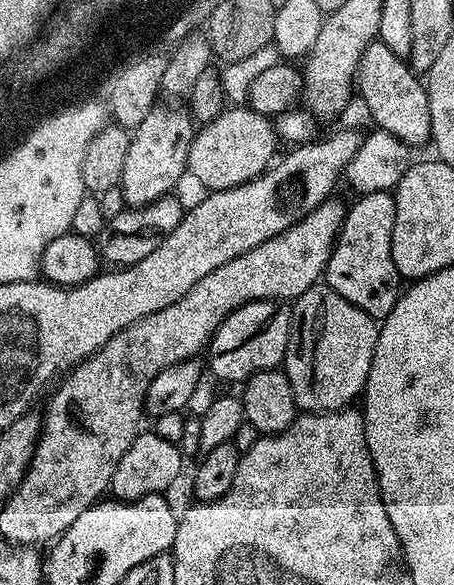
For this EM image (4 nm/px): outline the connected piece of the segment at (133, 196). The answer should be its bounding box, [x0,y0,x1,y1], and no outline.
[122,104,196,208]

